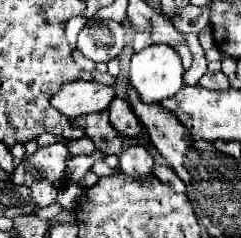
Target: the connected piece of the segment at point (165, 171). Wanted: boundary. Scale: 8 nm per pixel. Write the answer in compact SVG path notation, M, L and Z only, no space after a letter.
M155 166L155 178L159 178L163 184L171 186L175 192L185 192L183 180L169 166Z

